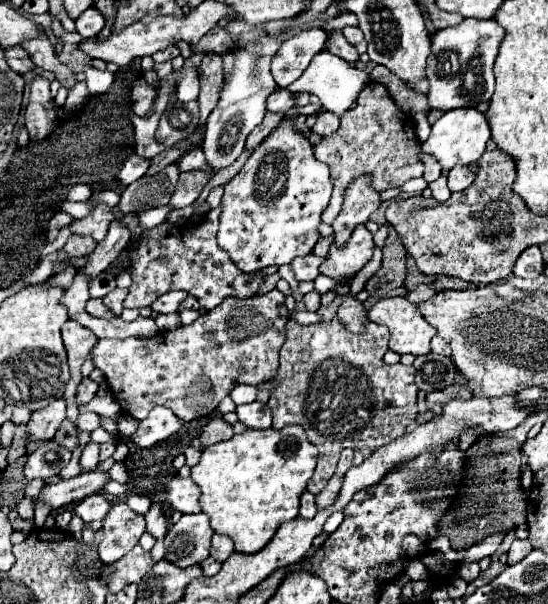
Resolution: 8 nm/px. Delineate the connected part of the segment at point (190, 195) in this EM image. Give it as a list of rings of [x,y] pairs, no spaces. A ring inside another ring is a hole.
[[[196,170],[196,172],[182,172],[168,206],[172,210],[176,210],[176,208],[184,208],[184,206],[192,204],[198,198],[198,194],[202,192],[204,184],[210,180],[212,174],[214,174],[212,170],[210,172],[200,172],[200,170]]]

